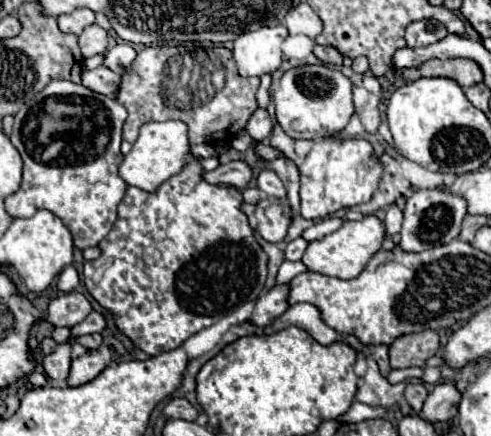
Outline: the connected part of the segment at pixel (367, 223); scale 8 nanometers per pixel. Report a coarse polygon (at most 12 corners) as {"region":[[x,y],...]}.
{"region":[[376,216],[310,242],[310,272],[352,280],[382,248]]}

